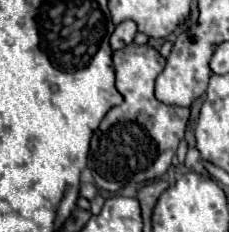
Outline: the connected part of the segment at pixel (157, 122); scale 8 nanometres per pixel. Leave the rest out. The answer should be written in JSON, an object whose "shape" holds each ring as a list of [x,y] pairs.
{"shape":[[[127,45],[113,53],[115,87],[123,95],[121,107],[113,107],[91,137],[91,149],[87,167],[95,179],[95,185],[105,191],[119,191],[129,181],[145,183],[161,177],[177,151],[179,141],[185,135],[189,109],[171,107],[159,103],[153,95],[153,83],[163,71],[165,59],[151,45]]]}

